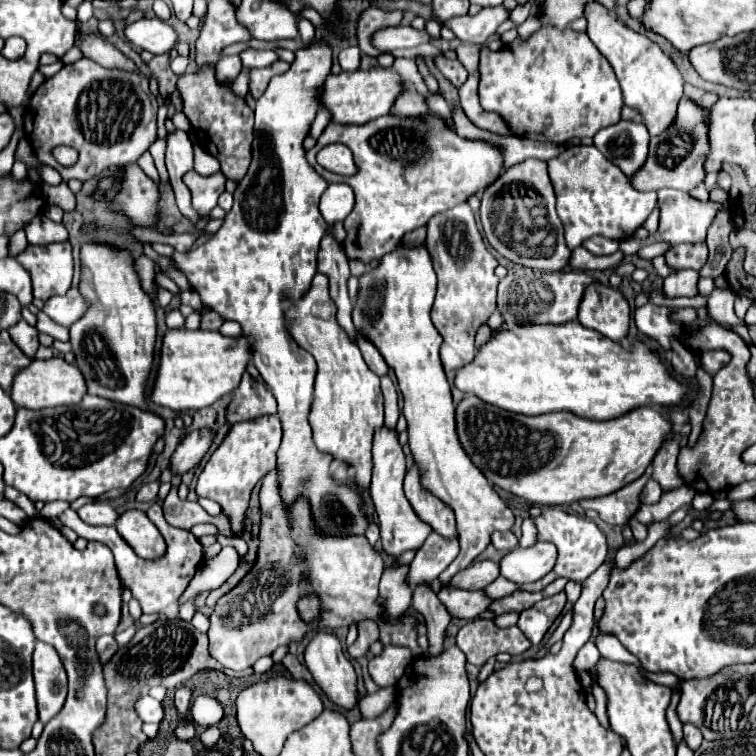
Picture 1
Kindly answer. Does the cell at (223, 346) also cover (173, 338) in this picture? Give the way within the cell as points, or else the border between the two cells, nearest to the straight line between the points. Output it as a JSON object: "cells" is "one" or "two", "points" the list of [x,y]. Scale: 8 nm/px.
{"cells":"one","points":[[219,343]]}

